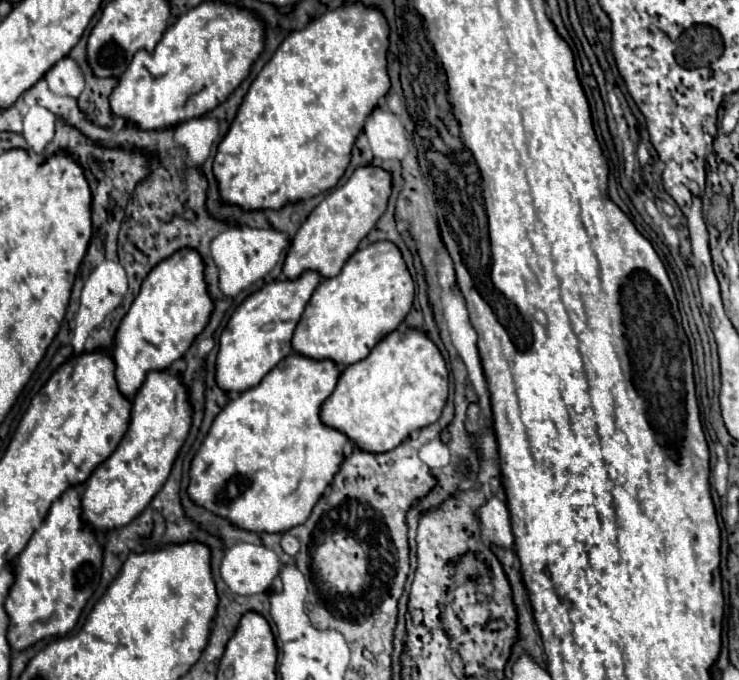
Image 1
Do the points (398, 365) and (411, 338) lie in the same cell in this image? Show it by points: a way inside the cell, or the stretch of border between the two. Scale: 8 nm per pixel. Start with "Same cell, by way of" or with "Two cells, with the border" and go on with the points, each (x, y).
Same cell, by way of (402, 350)

